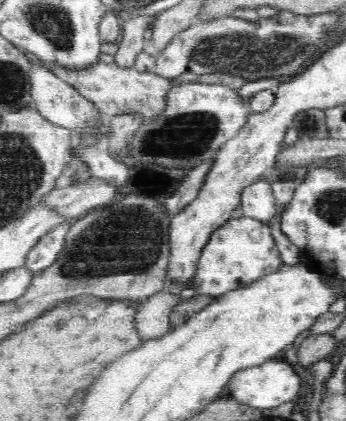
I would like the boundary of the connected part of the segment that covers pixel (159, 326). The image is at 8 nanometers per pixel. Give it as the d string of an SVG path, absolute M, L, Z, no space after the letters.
M167 290L139 301L141 306L134 322L136 322L136 328L138 328L140 336L146 338L146 340L150 340L150 338L158 339L172 330L170 314L180 302L178 294L175 296Z

